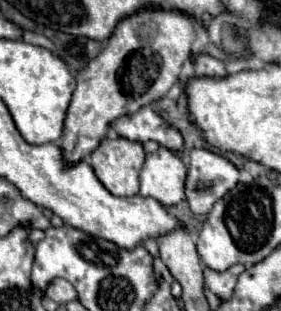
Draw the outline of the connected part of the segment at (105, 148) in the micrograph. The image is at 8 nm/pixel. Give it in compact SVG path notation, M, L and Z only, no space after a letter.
M106 137L88 157L98 181L118 197L138 193L138 175L144 165L144 149L138 141L124 137Z

